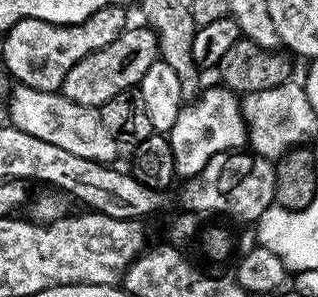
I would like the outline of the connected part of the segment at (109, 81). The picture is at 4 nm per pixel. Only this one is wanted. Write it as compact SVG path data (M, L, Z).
M127 26L108 46L80 58L80 62L68 70L68 78L64 78L62 95L80 106L99 109L108 98L116 98L124 89L138 85L144 74L148 74L148 66L159 59L156 34L148 26L141 27Z

